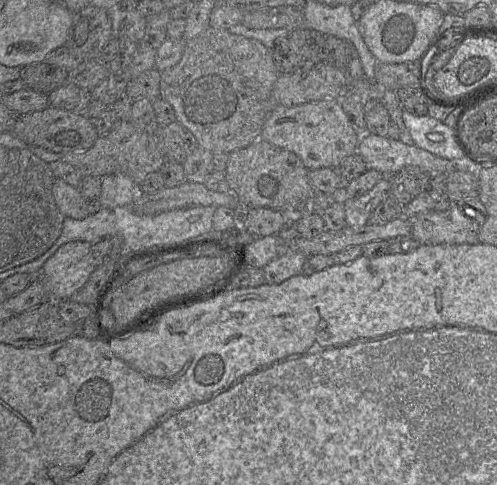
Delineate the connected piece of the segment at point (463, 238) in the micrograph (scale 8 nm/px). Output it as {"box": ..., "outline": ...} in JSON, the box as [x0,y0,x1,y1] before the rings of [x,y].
{"box":[409,203,480,244],"outline":[[[453,203],[444,211],[428,211],[409,219],[411,236],[420,244],[477,244],[480,226]]]}

